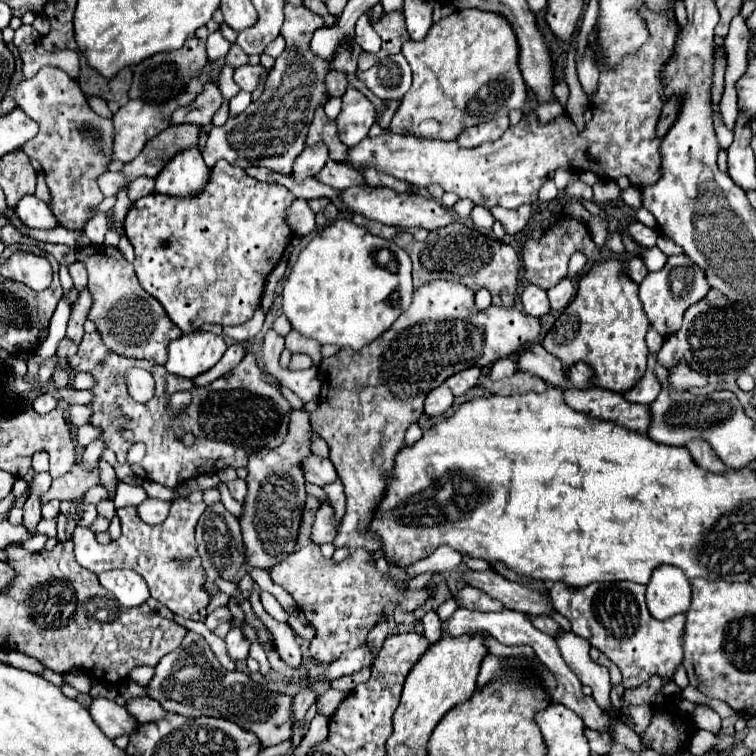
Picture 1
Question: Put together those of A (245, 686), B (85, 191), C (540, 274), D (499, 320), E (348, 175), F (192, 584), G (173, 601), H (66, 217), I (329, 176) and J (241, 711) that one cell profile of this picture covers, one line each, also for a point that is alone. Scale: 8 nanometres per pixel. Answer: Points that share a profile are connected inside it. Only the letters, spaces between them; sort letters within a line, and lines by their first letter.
A J
B H
C
D
E I
F G

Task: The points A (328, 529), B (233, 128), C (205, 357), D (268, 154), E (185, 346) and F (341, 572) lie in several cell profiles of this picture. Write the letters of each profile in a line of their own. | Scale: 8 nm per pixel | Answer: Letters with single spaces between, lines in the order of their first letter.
A
B D
C E
F

